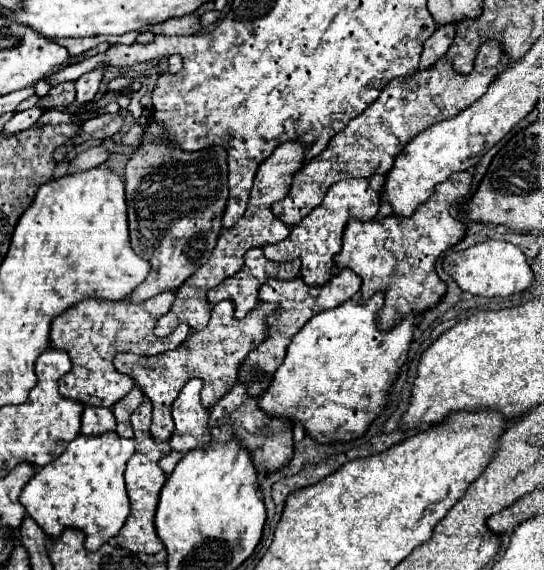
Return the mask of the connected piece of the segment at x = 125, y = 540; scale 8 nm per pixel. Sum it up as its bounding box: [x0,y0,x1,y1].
[117,398,171,554]

